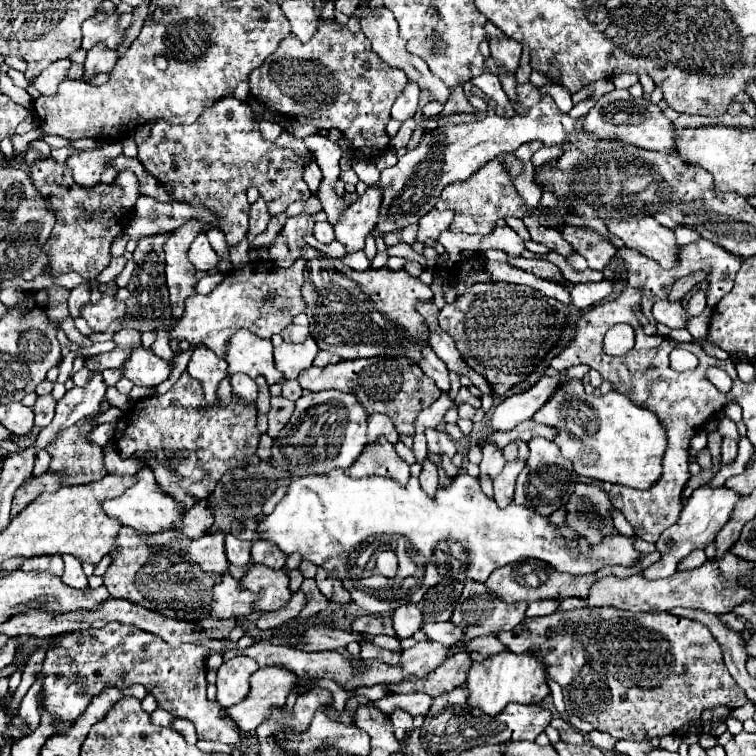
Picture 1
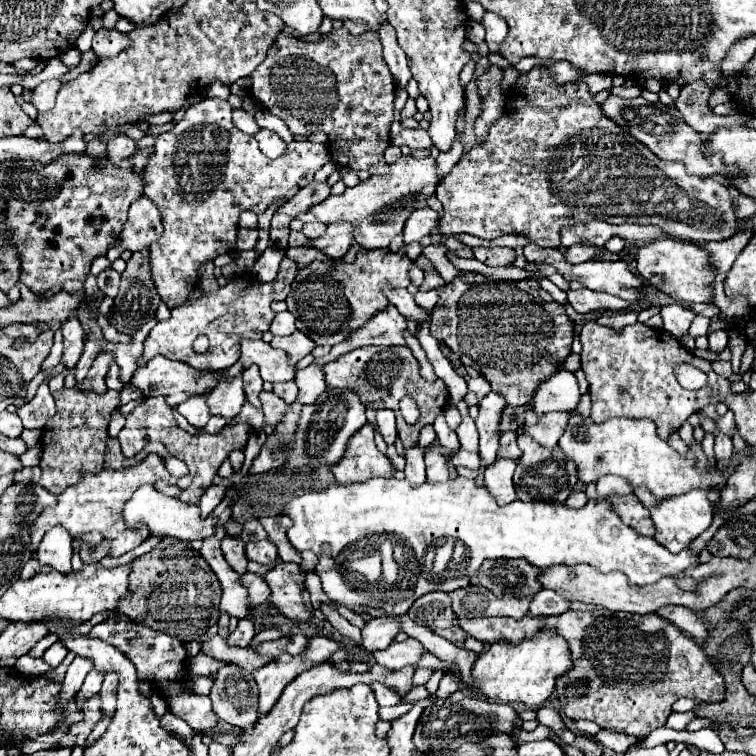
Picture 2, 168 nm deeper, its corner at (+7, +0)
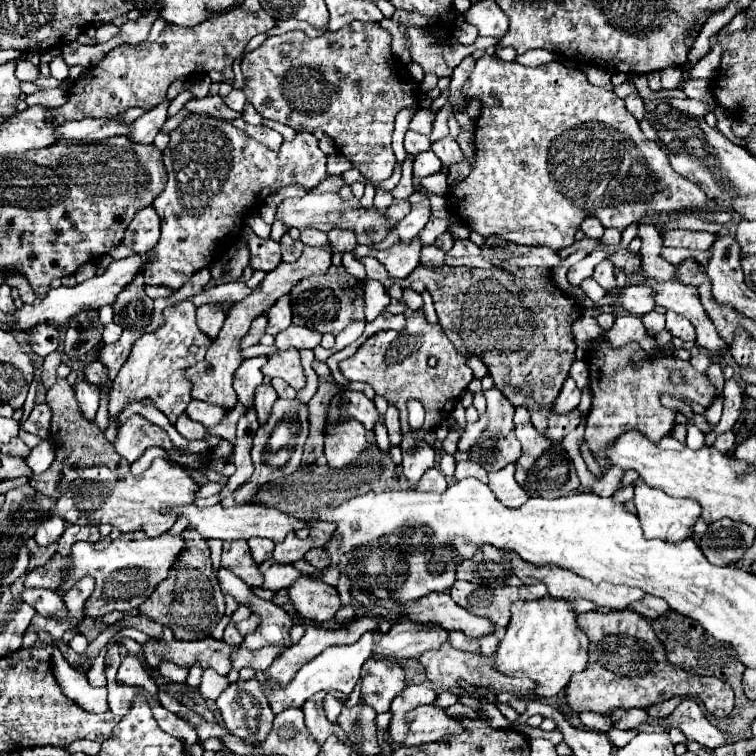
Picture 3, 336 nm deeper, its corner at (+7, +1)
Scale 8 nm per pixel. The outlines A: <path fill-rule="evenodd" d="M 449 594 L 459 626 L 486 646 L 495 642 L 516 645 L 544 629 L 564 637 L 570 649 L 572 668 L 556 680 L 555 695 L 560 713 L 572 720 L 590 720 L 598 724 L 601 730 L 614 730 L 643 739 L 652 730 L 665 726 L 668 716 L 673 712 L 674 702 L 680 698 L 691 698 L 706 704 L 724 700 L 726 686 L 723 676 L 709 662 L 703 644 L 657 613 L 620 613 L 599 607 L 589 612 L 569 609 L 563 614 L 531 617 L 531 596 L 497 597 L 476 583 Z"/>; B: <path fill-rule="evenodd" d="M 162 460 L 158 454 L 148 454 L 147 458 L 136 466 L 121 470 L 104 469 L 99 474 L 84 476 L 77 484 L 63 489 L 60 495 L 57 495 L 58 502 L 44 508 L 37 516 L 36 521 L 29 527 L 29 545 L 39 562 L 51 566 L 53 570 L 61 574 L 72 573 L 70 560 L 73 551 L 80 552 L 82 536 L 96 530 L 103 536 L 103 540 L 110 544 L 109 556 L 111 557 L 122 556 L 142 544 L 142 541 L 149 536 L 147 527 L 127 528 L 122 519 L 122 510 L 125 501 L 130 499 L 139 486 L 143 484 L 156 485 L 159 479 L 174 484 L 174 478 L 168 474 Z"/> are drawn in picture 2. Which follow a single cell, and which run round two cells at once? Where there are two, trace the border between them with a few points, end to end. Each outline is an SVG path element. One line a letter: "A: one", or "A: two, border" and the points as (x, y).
A: two, border (528, 615), (523, 615), (517, 619), (506, 616), (474, 616), (457, 619)
B: two, border (73, 550), (73, 543), (69, 533), (61, 525), (57, 524), (44, 534), (34, 552)

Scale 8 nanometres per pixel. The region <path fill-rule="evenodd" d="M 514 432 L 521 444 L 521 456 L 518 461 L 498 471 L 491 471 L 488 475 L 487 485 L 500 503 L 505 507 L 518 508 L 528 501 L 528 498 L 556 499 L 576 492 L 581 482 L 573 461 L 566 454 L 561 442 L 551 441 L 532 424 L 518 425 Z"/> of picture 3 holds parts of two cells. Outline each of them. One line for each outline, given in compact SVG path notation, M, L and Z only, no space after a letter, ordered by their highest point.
M532 424L518 425L514 432L521 444L521 456L515 463L515 478L530 498L556 499L576 492L581 482L573 461L566 454L561 442L551 441L545 434L538 432Z
M509 464L498 471L491 471L488 475L488 487L496 499L509 508L518 508L530 498L526 490L517 483L515 471L515 464Z

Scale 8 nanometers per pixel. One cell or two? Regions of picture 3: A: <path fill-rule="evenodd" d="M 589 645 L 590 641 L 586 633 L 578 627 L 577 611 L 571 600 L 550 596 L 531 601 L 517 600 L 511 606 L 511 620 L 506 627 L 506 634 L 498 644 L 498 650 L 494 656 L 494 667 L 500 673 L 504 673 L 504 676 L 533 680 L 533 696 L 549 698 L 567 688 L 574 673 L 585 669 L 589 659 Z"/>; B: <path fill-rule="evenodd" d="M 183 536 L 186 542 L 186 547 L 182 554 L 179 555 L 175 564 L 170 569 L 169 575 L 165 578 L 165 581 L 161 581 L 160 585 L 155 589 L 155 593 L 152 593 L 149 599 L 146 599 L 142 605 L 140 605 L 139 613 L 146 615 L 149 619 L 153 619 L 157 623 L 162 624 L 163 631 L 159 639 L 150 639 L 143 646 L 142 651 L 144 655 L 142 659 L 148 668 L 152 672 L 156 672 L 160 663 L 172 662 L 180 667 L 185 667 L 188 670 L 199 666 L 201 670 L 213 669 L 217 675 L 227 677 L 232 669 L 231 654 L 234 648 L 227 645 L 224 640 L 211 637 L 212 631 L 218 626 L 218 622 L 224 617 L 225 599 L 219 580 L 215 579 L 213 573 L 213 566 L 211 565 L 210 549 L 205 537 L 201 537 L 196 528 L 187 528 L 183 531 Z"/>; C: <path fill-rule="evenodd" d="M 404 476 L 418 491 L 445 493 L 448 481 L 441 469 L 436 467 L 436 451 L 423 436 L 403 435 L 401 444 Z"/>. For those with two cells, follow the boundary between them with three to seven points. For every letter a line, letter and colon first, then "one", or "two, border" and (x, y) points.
A: one
B: two, border (164, 626), (168, 627), (179, 640), (199, 640), (208, 635), (210, 636)
C: two, border (435, 466), (430, 468), (414, 486)

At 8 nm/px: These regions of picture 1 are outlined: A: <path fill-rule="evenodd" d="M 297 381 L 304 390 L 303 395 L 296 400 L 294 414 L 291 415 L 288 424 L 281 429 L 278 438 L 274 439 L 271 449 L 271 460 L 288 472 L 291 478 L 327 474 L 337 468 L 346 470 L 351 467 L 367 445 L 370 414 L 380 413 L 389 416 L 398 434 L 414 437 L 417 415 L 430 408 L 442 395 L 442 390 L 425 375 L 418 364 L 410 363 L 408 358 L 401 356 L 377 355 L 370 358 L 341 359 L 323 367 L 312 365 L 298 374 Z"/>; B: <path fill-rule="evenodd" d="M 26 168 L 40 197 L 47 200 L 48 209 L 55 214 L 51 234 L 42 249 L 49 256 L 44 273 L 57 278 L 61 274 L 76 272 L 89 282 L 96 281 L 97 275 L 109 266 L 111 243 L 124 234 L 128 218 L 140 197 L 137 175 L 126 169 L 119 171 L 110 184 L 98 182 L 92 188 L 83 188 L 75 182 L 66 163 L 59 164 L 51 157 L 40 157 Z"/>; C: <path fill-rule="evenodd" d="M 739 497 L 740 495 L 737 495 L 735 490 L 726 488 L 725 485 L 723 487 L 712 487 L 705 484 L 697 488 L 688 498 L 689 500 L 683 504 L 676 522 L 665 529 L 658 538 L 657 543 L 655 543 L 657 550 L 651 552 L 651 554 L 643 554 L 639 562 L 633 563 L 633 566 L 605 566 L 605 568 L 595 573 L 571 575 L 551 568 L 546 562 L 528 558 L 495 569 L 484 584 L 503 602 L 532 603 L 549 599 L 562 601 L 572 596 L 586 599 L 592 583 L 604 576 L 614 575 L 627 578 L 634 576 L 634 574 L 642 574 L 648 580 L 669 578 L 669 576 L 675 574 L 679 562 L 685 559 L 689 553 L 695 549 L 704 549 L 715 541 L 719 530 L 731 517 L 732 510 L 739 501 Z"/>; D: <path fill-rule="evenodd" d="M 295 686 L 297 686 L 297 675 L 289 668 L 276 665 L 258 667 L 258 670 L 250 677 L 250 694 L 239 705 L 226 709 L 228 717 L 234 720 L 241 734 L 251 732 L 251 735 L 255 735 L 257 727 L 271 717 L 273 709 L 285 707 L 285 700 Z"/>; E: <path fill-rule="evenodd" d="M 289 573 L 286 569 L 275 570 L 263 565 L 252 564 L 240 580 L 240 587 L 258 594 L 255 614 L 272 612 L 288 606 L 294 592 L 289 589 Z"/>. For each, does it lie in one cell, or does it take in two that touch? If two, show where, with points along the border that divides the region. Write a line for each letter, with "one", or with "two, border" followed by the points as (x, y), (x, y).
A: two, border (304, 391), (332, 388), (345, 392), (350, 391), (356, 396), (369, 415)
B: one
C: two, border (656, 551), (659, 552), (659, 559), (651, 566), (648, 566), (642, 573)
D: one
E: one

